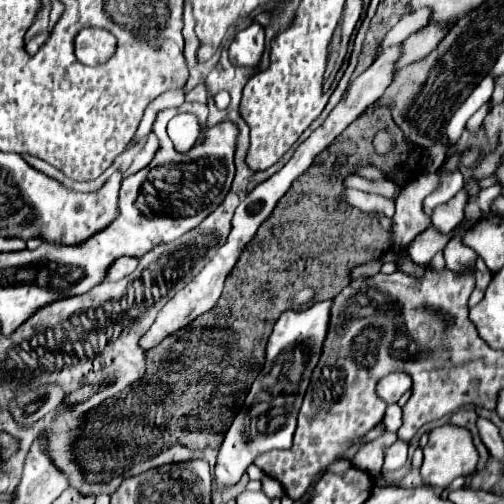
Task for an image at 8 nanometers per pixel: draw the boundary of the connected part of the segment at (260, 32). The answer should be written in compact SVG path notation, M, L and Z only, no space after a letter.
M252 23L248 29L240 31L230 45L230 61L238 67L256 67L264 53L264 27Z

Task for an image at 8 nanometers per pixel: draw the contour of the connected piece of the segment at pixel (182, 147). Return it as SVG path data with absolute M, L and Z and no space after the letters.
M178 113L170 123L168 123L168 135L176 147L176 151L186 153L192 149L194 141L198 139L198 123L196 117L190 113Z

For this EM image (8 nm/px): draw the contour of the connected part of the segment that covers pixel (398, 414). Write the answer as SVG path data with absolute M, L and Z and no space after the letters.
M398 403L388 405L386 415L384 415L384 423L386 423L388 431L392 431L392 433L398 431L398 427L402 425L402 407Z

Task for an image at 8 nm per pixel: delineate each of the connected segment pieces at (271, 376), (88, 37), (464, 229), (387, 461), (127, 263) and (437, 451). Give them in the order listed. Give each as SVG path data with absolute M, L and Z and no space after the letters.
M332 299L318 301L304 311L284 311L276 321L266 345L266 363L252 383L244 405L232 421L220 447L216 461L216 481L220 487L236 483L260 453L290 447L296 429L296 415L308 389L312 371L320 361L322 343L328 335L330 311Z
M82 29L76 37L76 57L84 65L100 65L116 51L116 37L106 29Z
M466 217L454 231L454 237L448 241L446 249L444 249L444 259L446 259L446 267L454 273L474 273L476 271L476 259L478 253L464 245L464 233L468 233L470 229L474 229L480 223L480 219L470 219Z
M398 439L394 445L390 445L386 449L386 453L384 453L384 465L382 465L380 473L374 475L374 481L378 481L378 477L382 477L388 471L396 471L396 469L404 467L406 459L408 459L408 443Z
M118 257L116 261L112 261L112 265L108 267L108 273L106 273L106 279L108 281L118 281L126 275L130 275L138 265L138 259L136 257Z
M442 425L430 431L430 439L424 447L424 461L420 467L420 475L426 485L444 489L456 477L466 477L474 473L476 465L478 465L478 449L472 443L470 431L466 431L464 427L454 427L454 425Z

